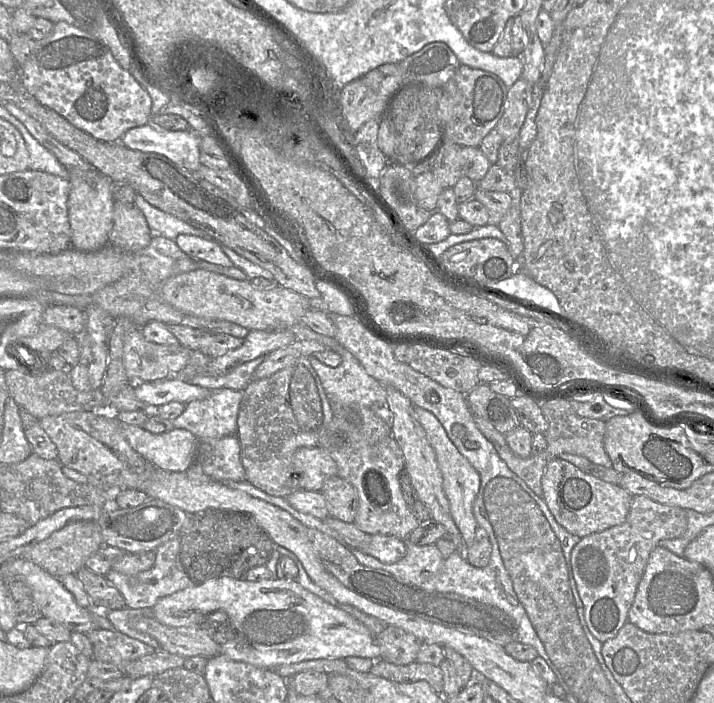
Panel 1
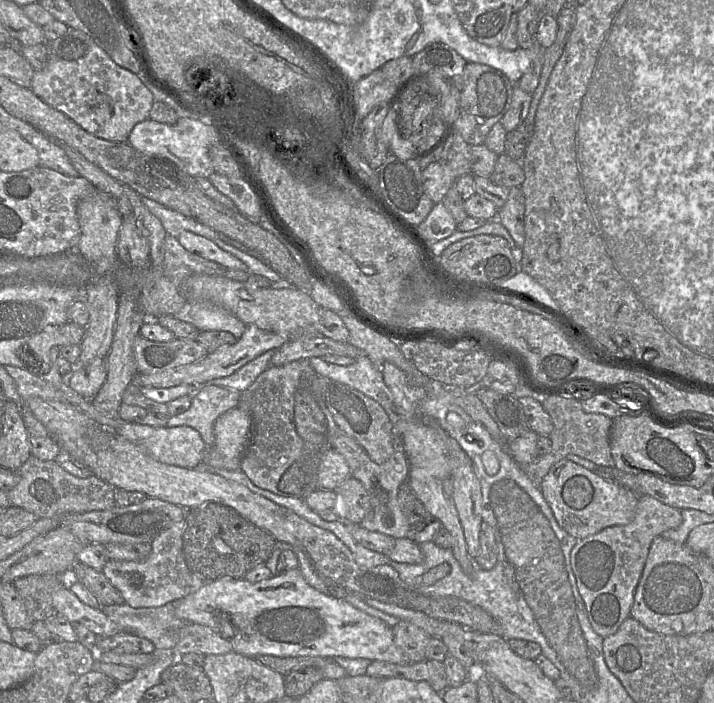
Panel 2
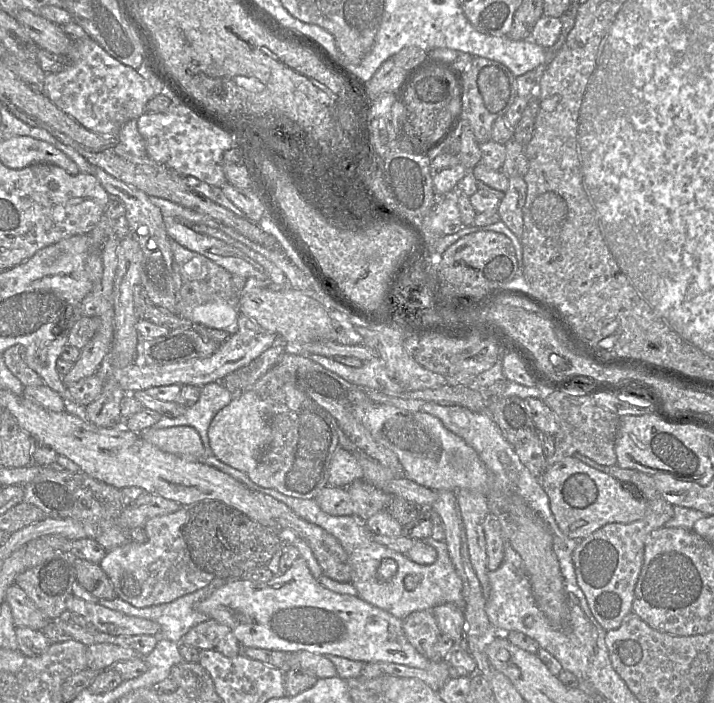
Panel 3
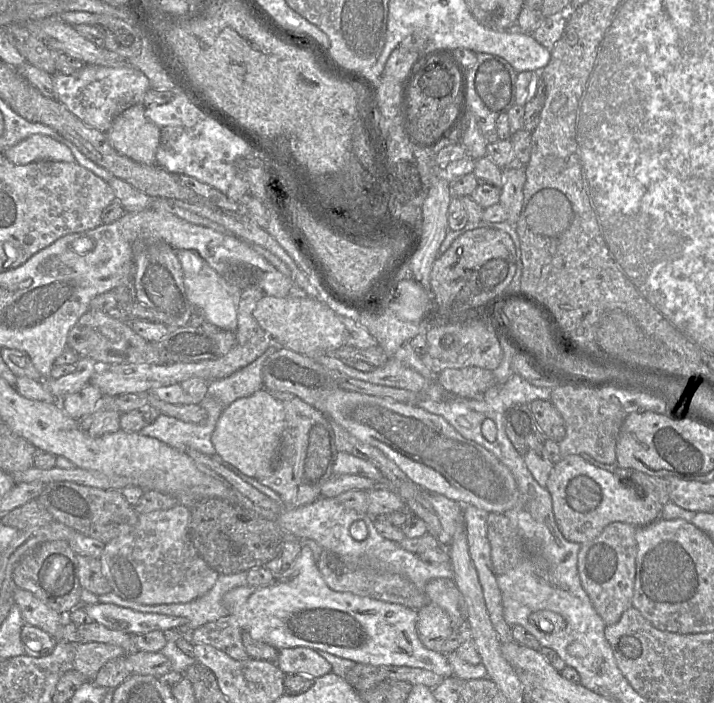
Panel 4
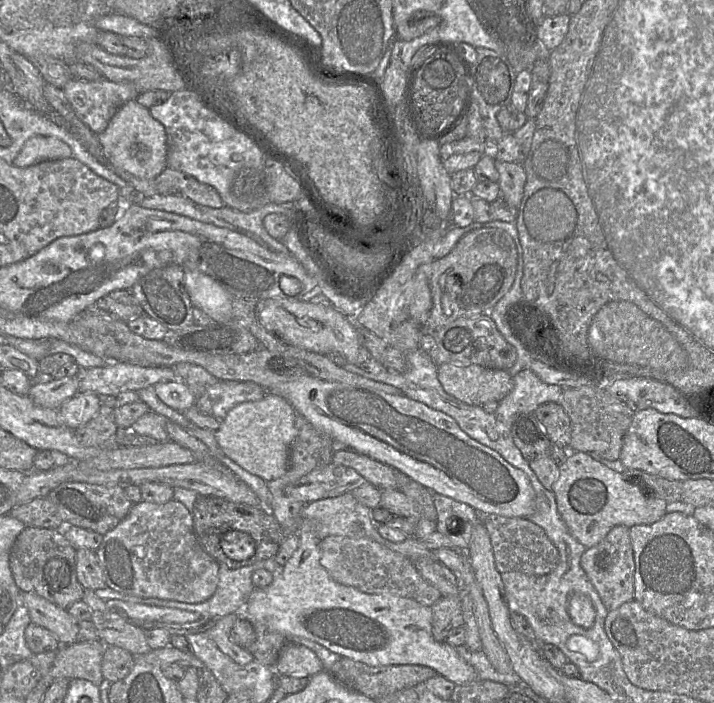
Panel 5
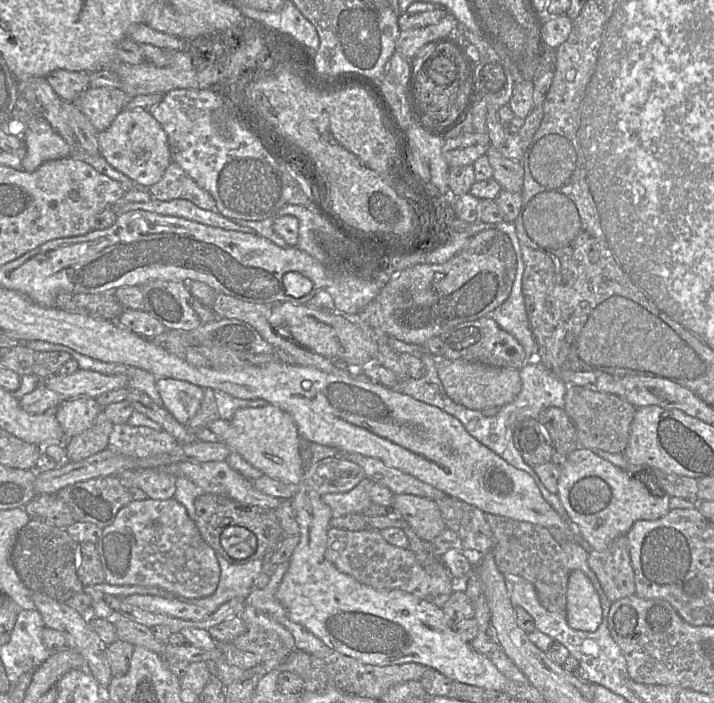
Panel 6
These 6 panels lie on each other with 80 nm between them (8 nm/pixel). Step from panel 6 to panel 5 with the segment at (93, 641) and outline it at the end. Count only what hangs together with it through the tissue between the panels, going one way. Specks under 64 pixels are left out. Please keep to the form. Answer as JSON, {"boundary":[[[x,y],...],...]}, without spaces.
{"boundary":[[[22,590],[21,604],[29,610],[31,623],[54,633],[61,645],[77,642],[78,621],[67,610],[38,594]]]}

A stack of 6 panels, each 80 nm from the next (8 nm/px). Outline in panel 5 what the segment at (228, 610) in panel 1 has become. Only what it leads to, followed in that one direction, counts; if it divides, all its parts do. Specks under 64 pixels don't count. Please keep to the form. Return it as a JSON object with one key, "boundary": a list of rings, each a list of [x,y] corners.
{"boundary":[[[300,520],[298,525],[299,545],[288,562],[281,568],[272,582],[264,588],[255,588],[248,597],[242,615],[254,626],[265,626],[288,640],[305,638],[324,646],[342,657],[365,663],[372,667],[392,665],[421,665],[432,668],[436,673],[463,685],[477,679],[477,673],[458,654],[456,647],[437,642],[432,635],[431,607],[417,601],[395,595],[366,594],[354,587],[335,582],[320,564],[320,538],[315,533],[315,524]]]}

